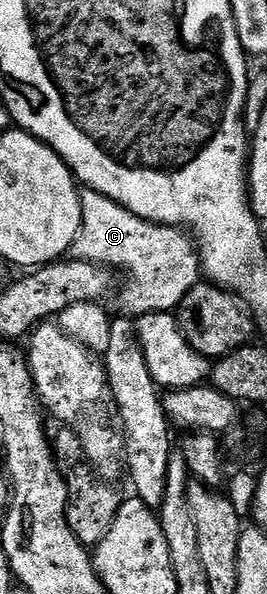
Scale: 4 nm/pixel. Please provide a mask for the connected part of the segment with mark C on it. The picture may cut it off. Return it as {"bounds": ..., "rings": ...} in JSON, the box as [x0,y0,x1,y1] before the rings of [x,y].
{"bounds":[74,188,202,318],"rings":[[[80,188],[80,205],[82,206],[82,222],[80,232],[76,235],[74,256],[77,260],[85,260],[91,264],[102,264],[117,273],[128,275],[128,285],[121,287],[120,308],[125,317],[139,318],[148,312],[172,312],[186,298],[186,294],[202,280],[200,253],[189,233],[170,224],[155,224],[149,220],[138,218],[118,202],[106,198],[89,188]]]}

